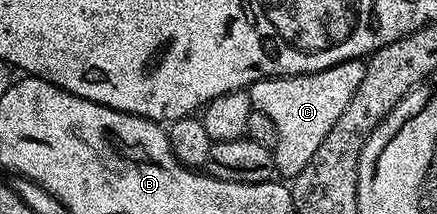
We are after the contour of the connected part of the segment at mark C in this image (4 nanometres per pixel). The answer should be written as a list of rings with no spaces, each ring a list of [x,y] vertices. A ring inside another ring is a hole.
[[[359,58],[339,62],[313,74],[291,74],[285,78],[263,78],[247,87],[252,108],[270,116],[278,128],[278,144],[274,151],[276,169],[285,179],[291,180],[310,164],[310,156],[318,152],[318,144],[326,140],[326,132],[338,124],[338,116],[346,112],[358,84],[362,84],[365,63]]]

